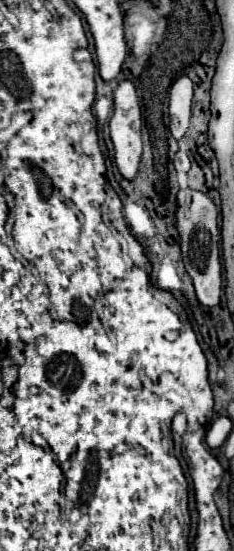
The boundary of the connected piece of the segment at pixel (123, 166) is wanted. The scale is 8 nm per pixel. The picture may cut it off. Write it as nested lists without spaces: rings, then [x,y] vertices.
[[[120,81],[114,91],[114,115],[110,119],[110,139],[114,143],[116,167],[126,179],[134,179],[142,155],[142,111],[136,87]]]

